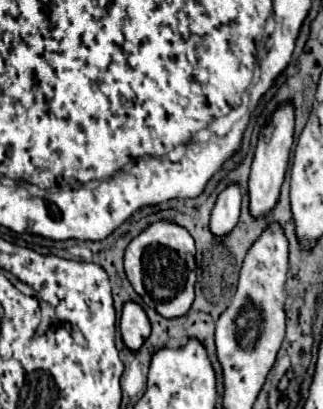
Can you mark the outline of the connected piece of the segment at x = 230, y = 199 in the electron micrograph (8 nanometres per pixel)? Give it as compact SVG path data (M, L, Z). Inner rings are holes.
M227 185L211 211L211 233L213 235L227 235L239 221L239 209L241 209L241 189L239 185Z

